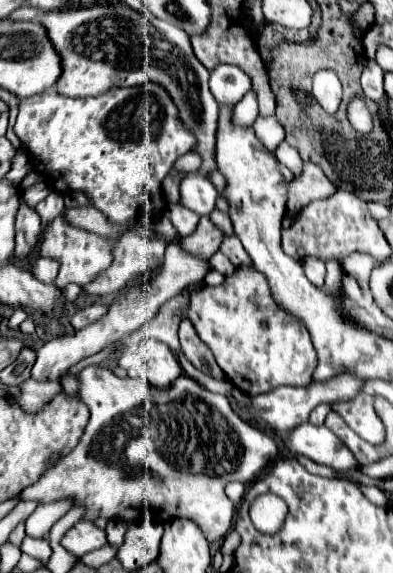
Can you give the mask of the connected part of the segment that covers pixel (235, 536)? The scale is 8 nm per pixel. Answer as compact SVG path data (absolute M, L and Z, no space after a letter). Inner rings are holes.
M231 530L223 540L223 544L220 546L219 551L223 555L232 555L239 543L241 542L241 538L236 530Z

